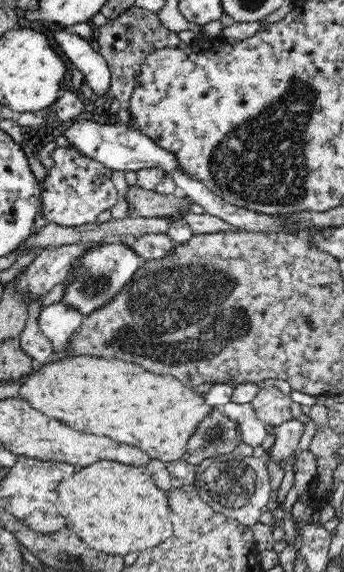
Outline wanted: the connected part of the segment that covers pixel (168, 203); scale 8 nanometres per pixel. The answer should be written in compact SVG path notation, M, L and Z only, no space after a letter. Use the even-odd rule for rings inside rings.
M137 184L128 187L128 201L134 206L135 215L140 217L174 216L180 212L188 212L191 204L194 203L189 196L161 195Z

